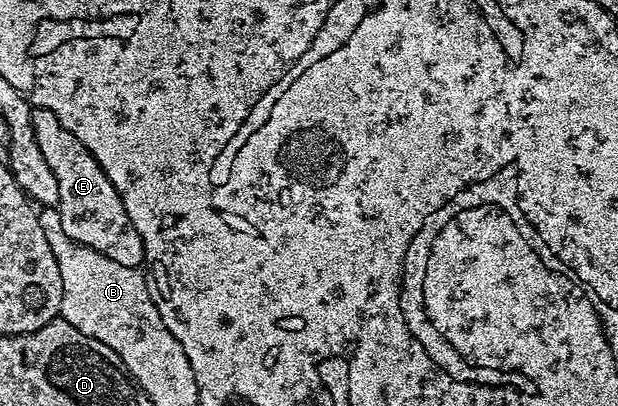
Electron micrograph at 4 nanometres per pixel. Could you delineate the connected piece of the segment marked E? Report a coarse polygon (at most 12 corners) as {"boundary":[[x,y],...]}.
{"boundary":[[33,108],[62,231],[140,269],[142,235],[100,164]]}

